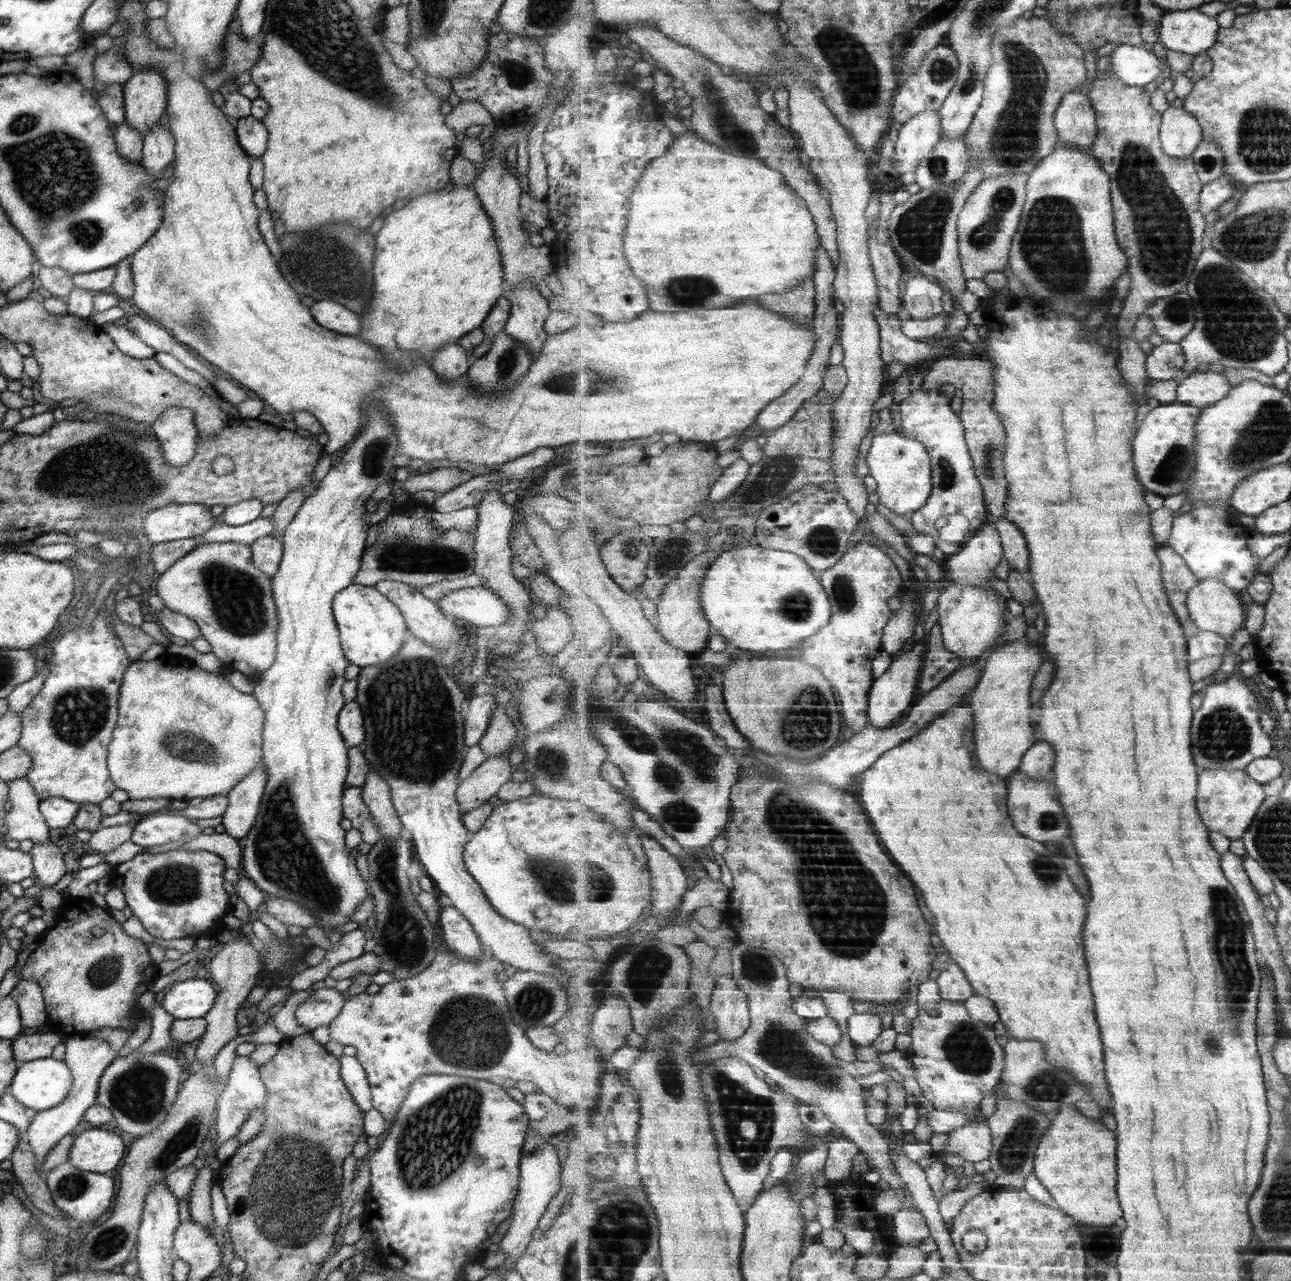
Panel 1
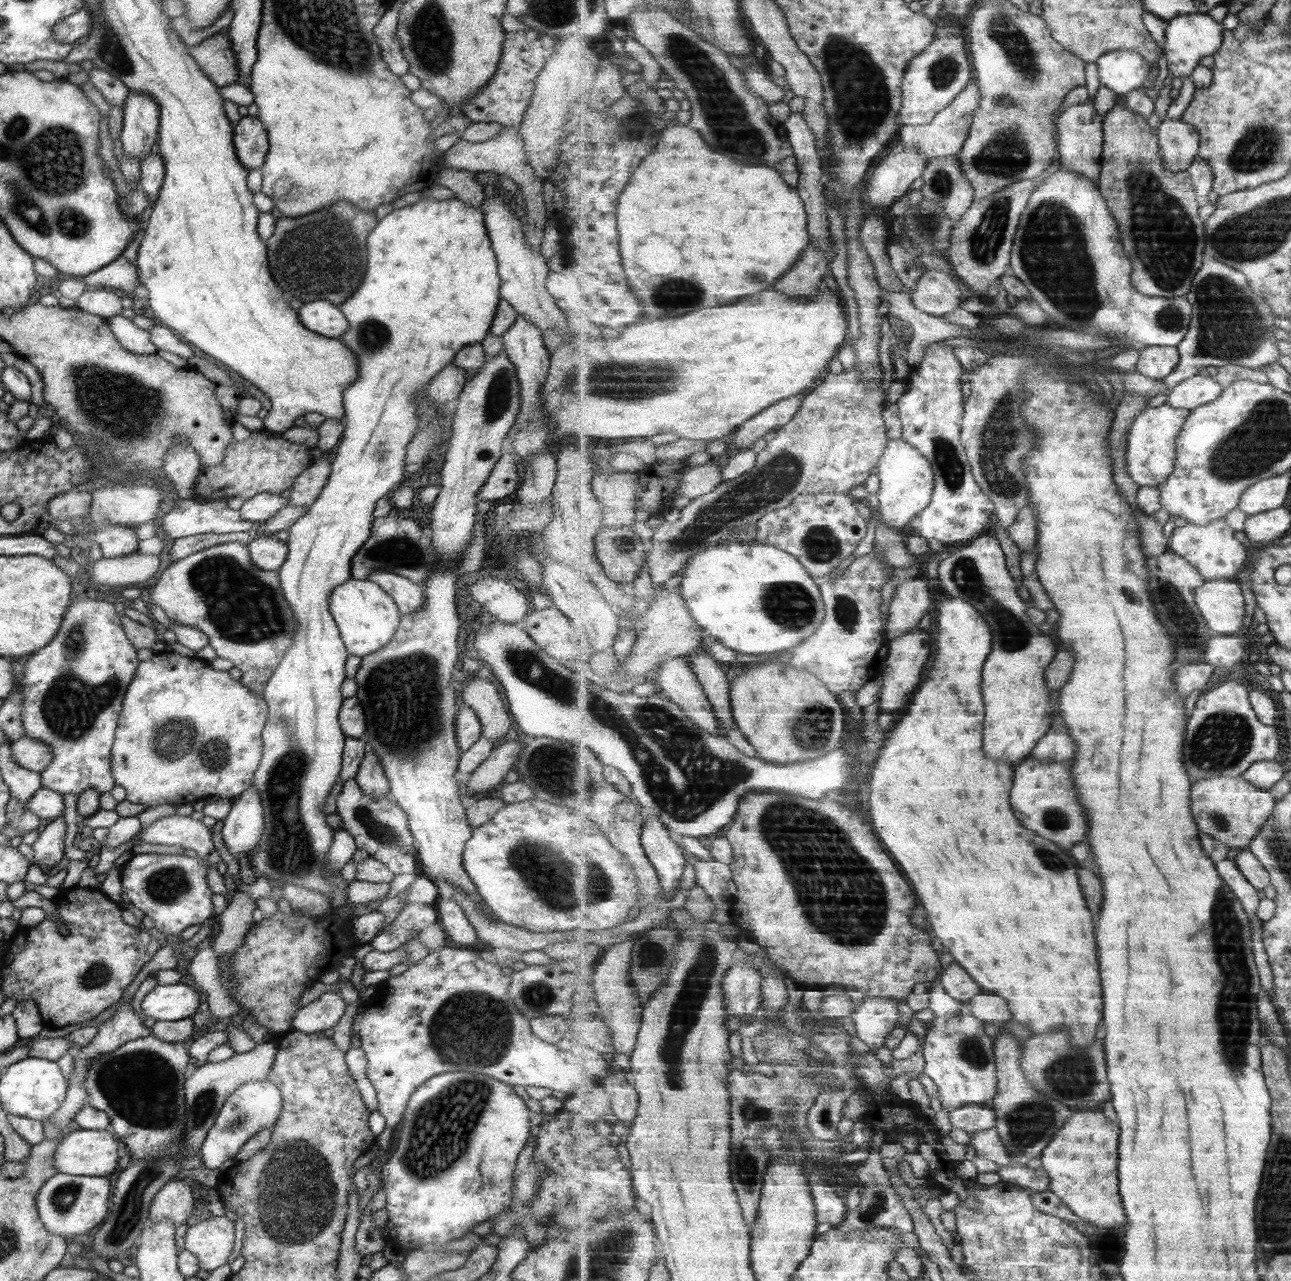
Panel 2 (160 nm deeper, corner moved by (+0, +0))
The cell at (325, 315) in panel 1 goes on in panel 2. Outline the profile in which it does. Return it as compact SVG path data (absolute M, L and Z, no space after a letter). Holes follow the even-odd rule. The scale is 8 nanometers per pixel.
M315 300L296 310L303 328L327 338L337 339L347 330L347 320L334 304L327 300Z

